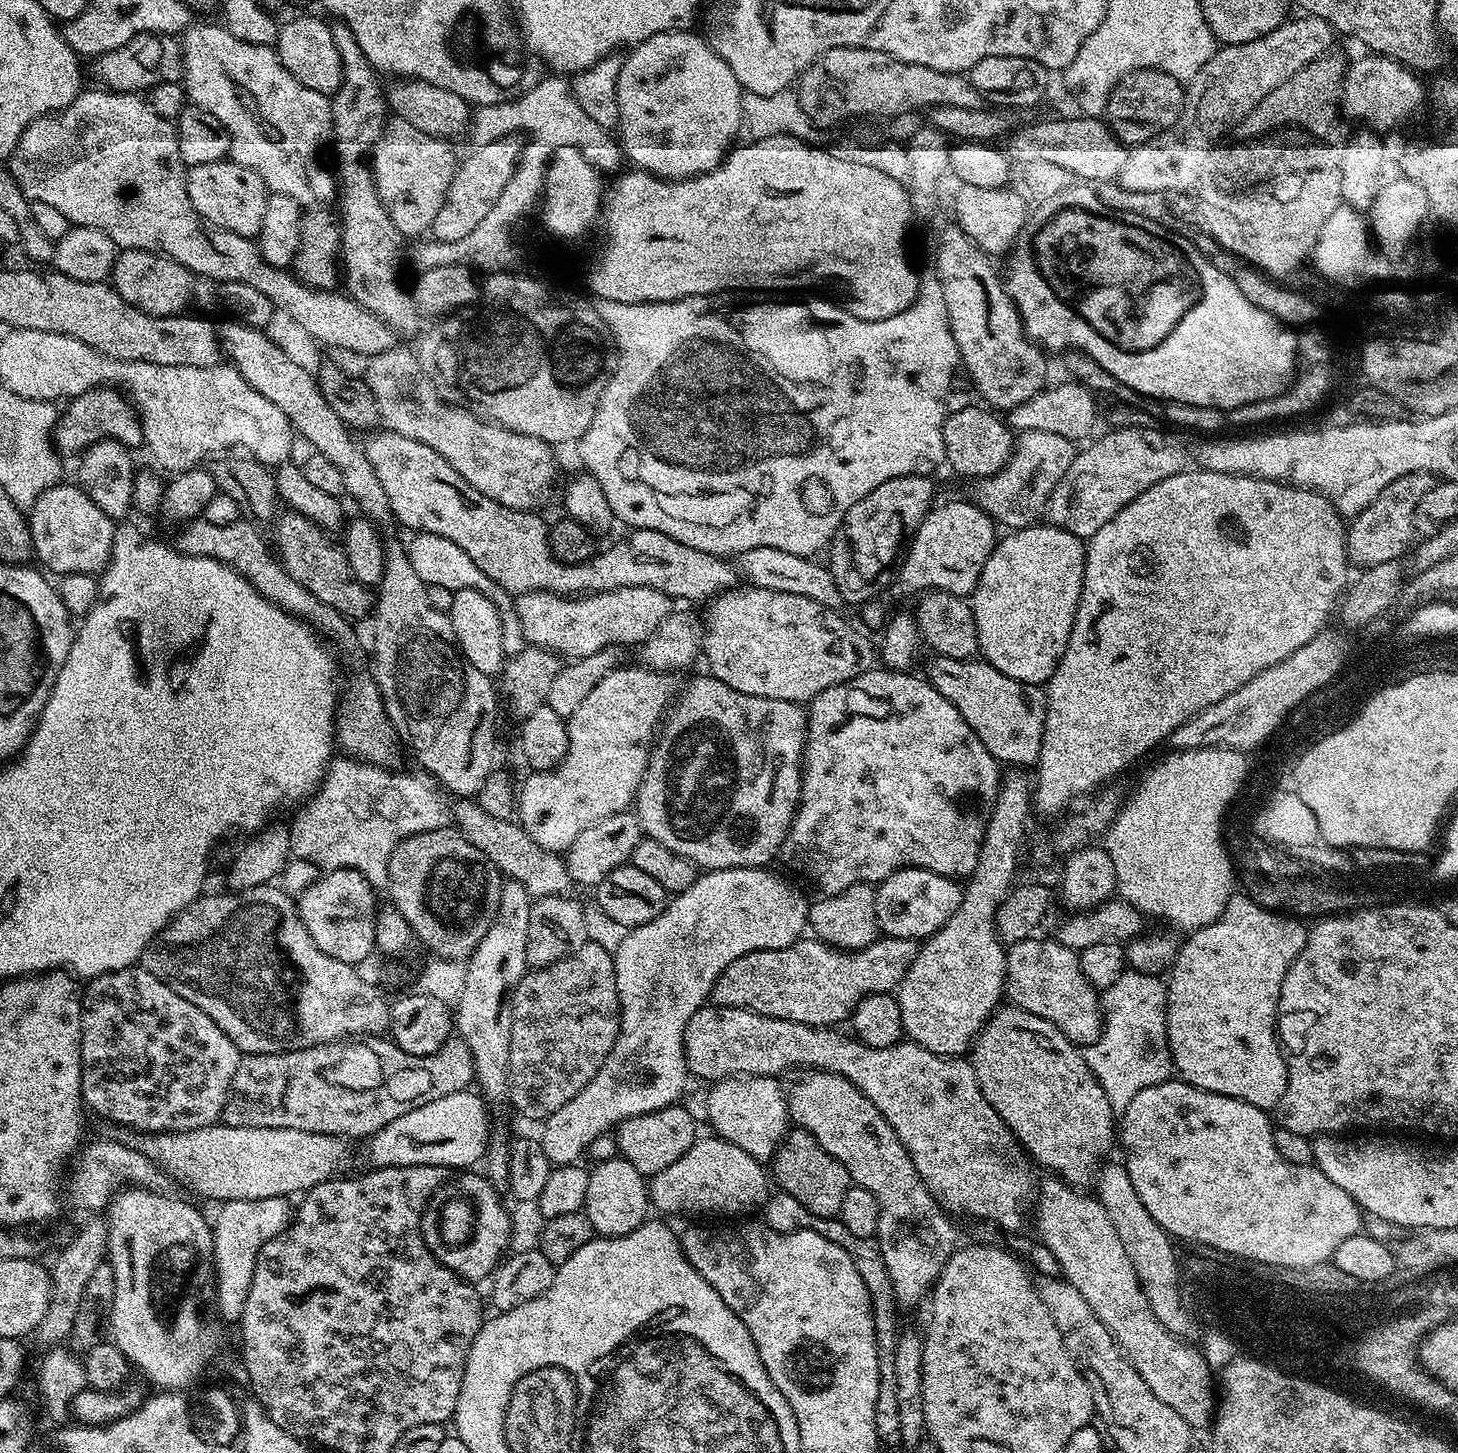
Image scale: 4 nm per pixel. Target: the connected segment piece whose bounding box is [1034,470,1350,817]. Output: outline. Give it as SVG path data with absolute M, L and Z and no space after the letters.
M1185 470L1179 472L1170 478L1166 478L1162 482L1158 482L1154 486L1150 486L1150 490L1138 494L1138 498L1134 498L1134 502L1130 502L1125 508L1118 510L1118 514L1114 514L1114 518L1110 518L1110 522L1106 522L1106 526L1102 526L1102 530L1098 530L1098 534L1094 534L1091 540L1087 541L1086 551L1084 553L1084 585L1082 586L1082 594L1078 602L1076 621L1070 630L1070 642L1066 646L1066 650L1062 654L1062 658L1058 662L1054 674L1050 677L1046 685L1044 733L1042 734L1040 757L1037 758L1034 765L1034 771L1036 771L1036 776L1034 772L1034 808L1039 815L1041 812L1044 816L1057 815L1056 817L1059 817L1061 814L1067 813L1069 811L1067 808L1070 807L1075 800L1082 799L1081 801L1083 801L1089 794L1103 789L1105 785L1112 782L1112 779L1114 779L1119 772L1126 771L1135 760L1142 759L1151 748L1158 747L1163 740L1165 743L1165 741L1171 737L1172 732L1178 730L1178 726L1182 726L1187 720L1194 718L1202 710L1214 706L1214 702L1222 702L1222 698L1226 698L1226 694L1234 694L1234 690L1246 686L1246 682L1250 682L1250 678L1262 674L1262 670L1266 670L1270 666L1282 662L1282 658L1290 658L1290 654L1294 654L1294 650L1298 650L1298 646L1306 646L1306 642L1310 642L1314 637L1319 636L1321 632L1325 631L1327 624L1324 623L1327 622L1328 615L1330 615L1331 612L1333 615L1334 609L1337 607L1338 601L1341 599L1342 593L1349 583L1350 575L1348 576L1348 568L1350 569L1350 561L1346 547L1346 524L1340 513L1336 511L1335 506L1333 506L1322 493L1310 488L1298 488L1295 484L1281 484L1278 480L1263 480L1257 476L1235 476L1234 474L1205 472L1203 470L1192 471L1193 470Z

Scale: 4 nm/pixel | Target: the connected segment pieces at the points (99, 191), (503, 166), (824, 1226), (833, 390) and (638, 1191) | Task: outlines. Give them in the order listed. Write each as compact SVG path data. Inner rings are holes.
M81 91L74 102L60 111L39 116L26 126L6 161L6 167L28 201L37 200L55 206L61 214L66 214L69 225L102 230L102 234L114 241L117 249L158 252L181 264L193 277L205 276L208 280L216 280L217 285L247 282L249 286L262 290L277 310L290 314L321 345L329 344L332 348L342 348L345 353L359 354L364 358L382 354L394 346L393 330L351 296L340 290L303 284L291 271L270 266L262 258L255 239L215 228L203 220L198 210L194 210L194 202L190 202L186 165L178 150L175 123L157 114L143 95L103 91Z
M516 138L477 143L477 148L465 160L463 157L457 163L456 173L450 182L450 190L446 190L446 198L442 202L442 210L438 210L438 218L434 218L430 229L435 239L455 242L460 238L466 238L466 234L474 234L478 222L482 222L482 218L490 214L506 182L517 175L516 159L520 156L520 144L512 139Z
M779 1190L773 1191L767 1202L764 1203L762 1223L770 1230L779 1232L797 1232L808 1228L812 1232L830 1238L830 1242L842 1246L842 1250L846 1250L852 1256L854 1266L858 1266L858 1274L862 1274L862 1282L866 1282L866 1290L870 1294L873 1305L880 1306L883 1300L886 1302L892 1300L890 1274L886 1270L886 1262L880 1257L880 1246L875 1239L854 1238L854 1234L850 1234L850 1230L846 1230L846 1226L842 1226L842 1222L837 1217L810 1214L810 1210L806 1210L806 1206L802 1206L802 1202L798 1202L798 1198Z
M935 274L928 276L921 275L918 280L918 291L916 302L902 314L894 314L894 318L885 320L863 320L857 316L850 315L849 312L837 310L827 316L820 308L811 308L808 304L803 304L800 300L776 300L780 298L756 298L760 300L744 300L739 304L738 301L732 300L729 304L724 304L720 308L720 316L712 309L713 301L706 296L687 296L681 300L667 300L666 302L653 302L652 304L627 304L626 302L616 302L614 300L605 300L599 305L598 311L600 317L604 319L604 325L607 326L614 345L614 367L611 369L606 386L600 395L598 410L594 414L594 422L582 434L578 442L580 448L580 460L585 464L587 471L602 486L606 494L606 502L610 502L610 510L617 521L628 524L629 529L645 528L646 530L658 530L686 546L694 546L694 550L702 550L713 554L739 554L757 548L758 546L772 546L778 550L786 550L786 554L798 554L799 556L815 557L816 552L820 552L831 545L836 532L840 528L840 523L849 519L850 513L855 509L856 503L870 490L882 486L895 476L906 476L917 471L919 464L924 464L929 460L930 463L941 463L944 460L944 417L946 407L944 408L944 399L948 396L948 387L952 384L952 375L956 372L956 364L961 363L960 351L954 342L954 334L950 330L948 321L948 311L946 310L946 298L942 298L942 282Z
M623 1158L601 1160L595 1167L588 1174L590 1186L586 1186L586 1202L582 1211L590 1218L596 1236L625 1236L638 1230L638 1226L642 1226L650 1216L646 1177Z

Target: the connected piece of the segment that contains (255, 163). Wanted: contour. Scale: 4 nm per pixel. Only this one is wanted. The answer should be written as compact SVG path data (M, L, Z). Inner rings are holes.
M196 24L184 29L179 41L184 55L182 87L193 105L218 118L228 132L230 158L246 170L254 170L258 178L268 187L269 193L286 194L301 206L324 206L337 195L337 177L320 161L320 151L329 147L332 134L332 101L310 86L302 86L278 58L275 47L254 46L234 38L230 30L216 24Z

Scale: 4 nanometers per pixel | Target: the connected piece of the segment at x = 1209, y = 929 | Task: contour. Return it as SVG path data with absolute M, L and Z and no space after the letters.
M1233 894L1226 902L1226 910L1214 922L1210 922L1205 928L1198 928L1187 937L1184 945L1176 948L1176 959L1173 960L1170 971L1166 976L1168 985L1168 1053L1172 1056L1173 1069L1178 1073L1179 1079L1186 1084L1193 1084L1204 1092L1222 1094L1230 1098L1238 1098L1242 1102L1250 1102L1250 1106L1258 1106L1265 1110L1275 1109L1277 1102L1282 1098L1288 1081L1288 1062L1282 1051L1282 1045L1278 1039L1278 1017L1276 1007L1280 1001L1282 982L1286 978L1286 970L1298 958L1302 946L1306 946L1308 928L1297 917L1291 914L1272 912L1268 908L1258 906L1245 894Z

